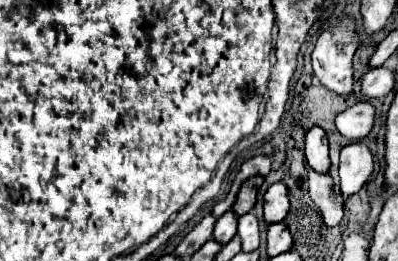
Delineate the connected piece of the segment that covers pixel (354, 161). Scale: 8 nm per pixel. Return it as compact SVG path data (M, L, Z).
M349 144L341 150L339 178L341 178L341 194L351 196L363 188L367 178L373 172L373 156L365 144Z

